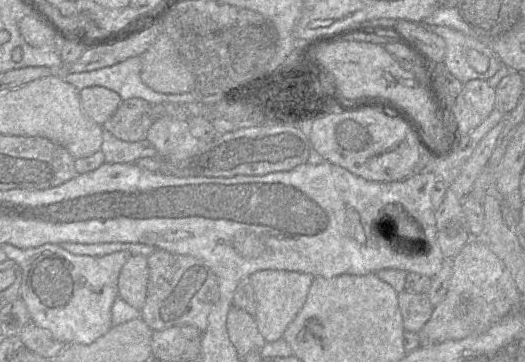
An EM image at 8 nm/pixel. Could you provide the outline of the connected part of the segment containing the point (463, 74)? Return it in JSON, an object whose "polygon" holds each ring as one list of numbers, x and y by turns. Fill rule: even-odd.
{"polygon":[[420,24,445,40,446,52,443,62,449,71,463,84,475,79,488,81,504,64,492,48,484,45,476,38,450,27],[470,49,475,49,489,58,489,68,485,73,476,72,468,64,466,55]]}

